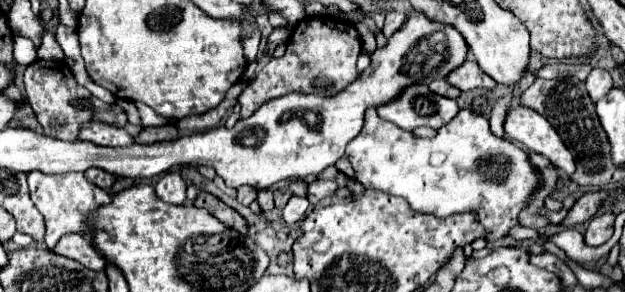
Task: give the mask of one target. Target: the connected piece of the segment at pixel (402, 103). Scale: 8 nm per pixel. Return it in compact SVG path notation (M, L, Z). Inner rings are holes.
M424 84L410 86L398 100L378 108L380 118L390 120L410 132L420 126L446 126L458 112L460 106L456 104L456 100L438 96L430 92Z

